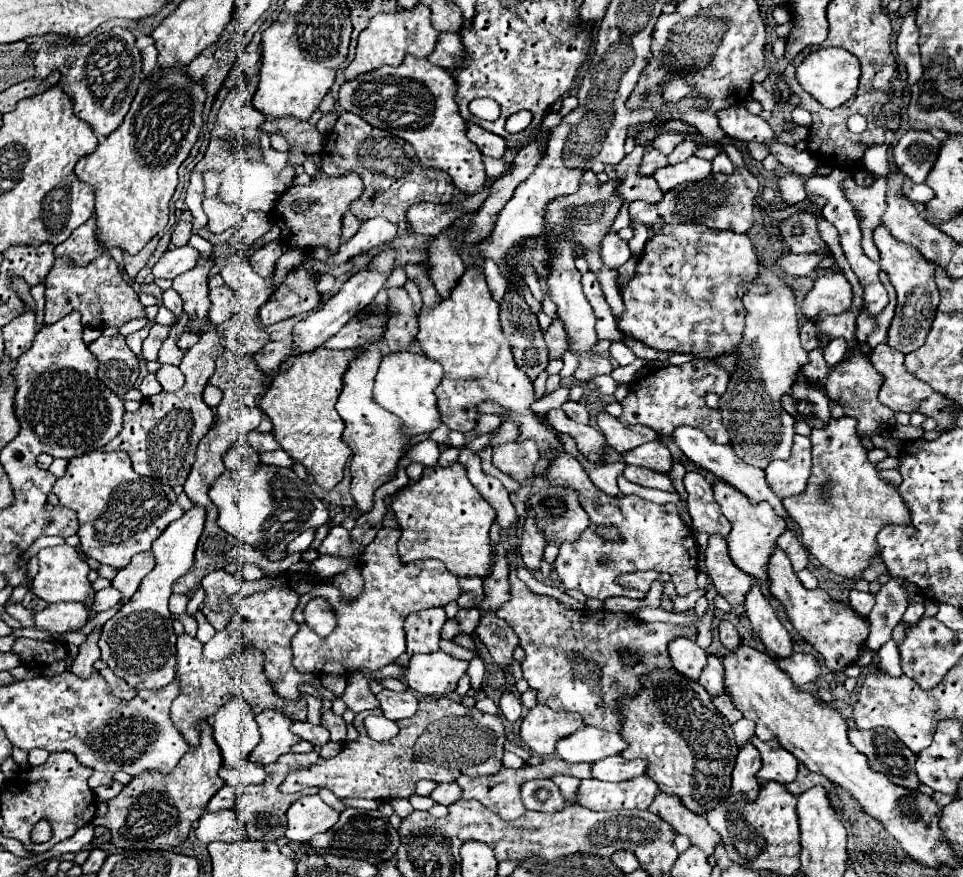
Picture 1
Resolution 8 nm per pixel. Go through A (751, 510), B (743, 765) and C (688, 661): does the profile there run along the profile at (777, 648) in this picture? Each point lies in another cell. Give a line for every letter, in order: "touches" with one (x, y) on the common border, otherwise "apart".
A: touches (761, 591)
B: apart
C: apart

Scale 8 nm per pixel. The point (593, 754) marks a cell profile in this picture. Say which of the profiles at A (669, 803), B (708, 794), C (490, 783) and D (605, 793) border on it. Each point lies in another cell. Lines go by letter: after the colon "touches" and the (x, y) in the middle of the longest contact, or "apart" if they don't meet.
A: apart
B: touches (626, 741)
C: touches (571, 762)
D: apart

